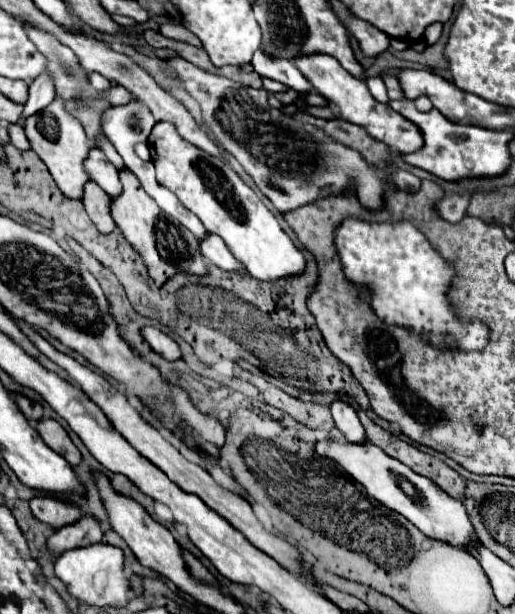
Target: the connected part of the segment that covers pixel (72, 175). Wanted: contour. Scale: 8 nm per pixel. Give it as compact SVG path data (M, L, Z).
M56 98L50 106L46 106L46 110L26 118L24 130L26 130L26 138L32 146L32 150L48 166L48 170L50 170L54 182L58 184L58 188L62 190L62 194L66 194L68 198L74 198L74 200L82 200L84 184L92 180L90 174L86 174L86 170L84 170L84 158L90 152L90 146L88 146L88 138L84 134L82 124L72 114L66 112L64 100Z

